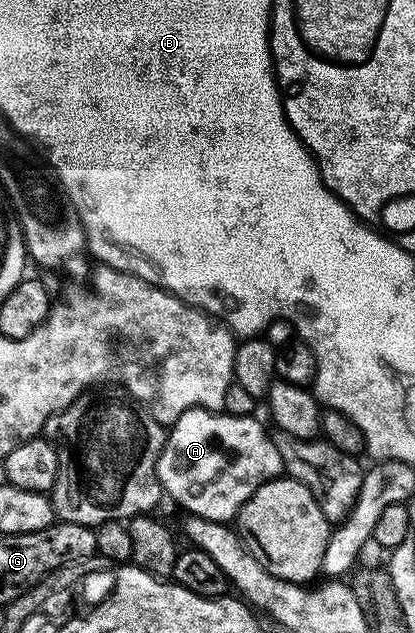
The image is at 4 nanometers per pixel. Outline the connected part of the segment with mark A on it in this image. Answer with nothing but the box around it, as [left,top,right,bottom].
[155,409,284,522]

